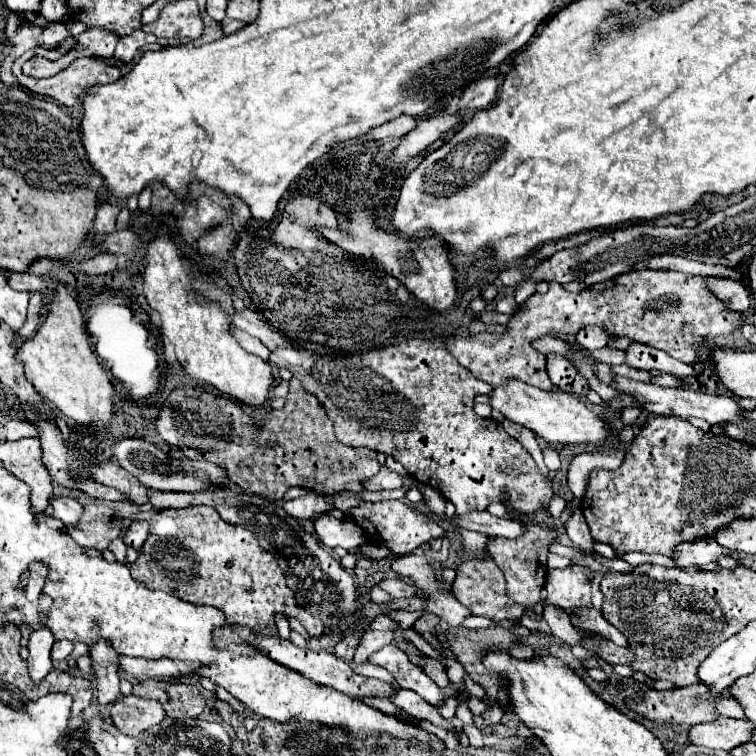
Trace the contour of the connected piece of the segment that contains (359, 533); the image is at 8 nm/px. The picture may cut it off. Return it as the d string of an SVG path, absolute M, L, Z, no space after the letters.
M322 514L316 522L316 536L326 548L346 548L346 550L358 550L362 544L368 542L364 530L356 524L350 522L350 518L338 520L332 514Z

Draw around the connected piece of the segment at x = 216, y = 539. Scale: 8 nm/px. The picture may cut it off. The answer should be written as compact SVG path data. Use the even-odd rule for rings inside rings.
M188 506L182 510L162 510L156 514L150 520L150 536L144 542L144 550L140 548L140 556L130 566L130 572L134 580L144 582L150 590L164 590L198 606L214 606L226 614L230 624L246 626L262 636L278 634L276 614L298 618L312 637L324 634L323 622L296 604L294 592L286 586L284 572L276 564L276 558L258 544L250 530L224 522L210 506Z

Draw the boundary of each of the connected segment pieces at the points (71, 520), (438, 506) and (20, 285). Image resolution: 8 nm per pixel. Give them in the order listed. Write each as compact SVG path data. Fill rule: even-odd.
M58 496L58 498L52 498L52 508L54 508L54 516L60 518L62 522L70 524L70 526L76 526L80 520L82 520L82 514L84 514L84 508L78 500L74 498L64 498L64 496Z
M419 483L417 488L423 494L430 511L438 517L445 517L446 498L431 486Z
M6 274L10 286L14 290L26 290L26 292L36 292L36 290L42 290L44 288L44 278L42 276L36 276L36 274Z

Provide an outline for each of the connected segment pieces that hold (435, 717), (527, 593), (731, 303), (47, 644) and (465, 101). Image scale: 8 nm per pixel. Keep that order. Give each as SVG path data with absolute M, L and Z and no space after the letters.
M400 688L400 690L396 690L396 692L398 692L398 694L396 694L396 698L394 698L394 704L396 704L398 708L402 708L406 714L410 714L412 718L428 720L428 722L432 722L432 724L436 724L436 726L440 726L440 728L456 734L456 736L462 732L460 728L452 726L450 720L446 720L436 706L430 706L426 700L418 698L414 692L404 690L404 688Z
M538 510L536 514L530 516L530 522L526 522L528 532L522 538L506 540L506 538L490 538L488 552L498 564L498 568L506 576L506 594L510 600L518 602L520 606L526 606L530 614L534 614L534 604L540 600L540 590L546 580L546 556L548 556L548 544L556 540L556 532L546 532L540 528L540 524L546 522L552 526L550 514L546 510Z
M706 278L706 284L730 310L736 310L736 312L750 310L752 298L746 284L734 282L734 280L722 280L722 278Z
M48 628L32 632L28 638L30 656L26 662L28 662L30 678L36 684L40 684L46 678L46 674L52 670L52 658L50 658L52 646L54 646L54 636L50 634Z
M486 76L476 82L472 82L460 96L460 110L478 110L490 106L490 102L496 100L498 90L498 76Z

